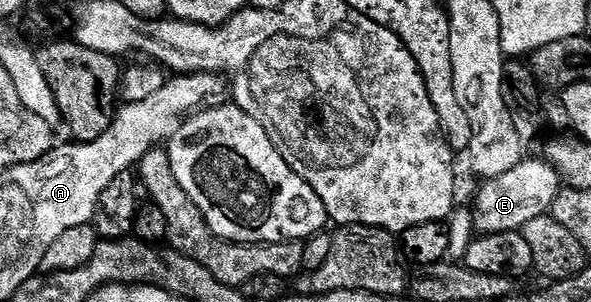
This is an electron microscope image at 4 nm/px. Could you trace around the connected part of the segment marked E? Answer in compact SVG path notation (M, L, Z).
M526 157L513 169L507 169L507 173L484 180L480 185L482 187L477 191L477 200L471 203L471 210L473 226L483 235L521 231L527 221L535 221L535 217L546 214L552 208L557 194L563 189L557 171L541 157Z

